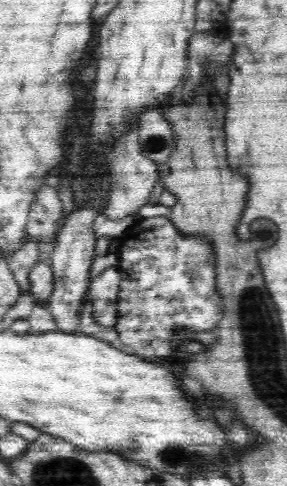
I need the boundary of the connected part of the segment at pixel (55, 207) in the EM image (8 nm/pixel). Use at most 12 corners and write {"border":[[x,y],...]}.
{"border":[[54,188],[32,204],[29,238],[40,241],[40,259],[49,262],[57,245],[63,206]]}

